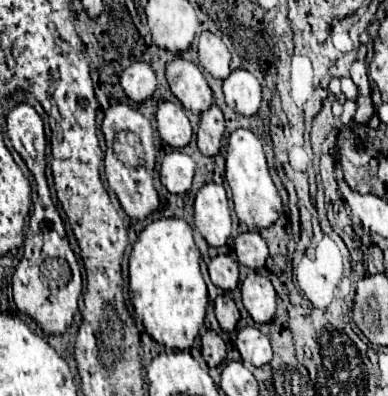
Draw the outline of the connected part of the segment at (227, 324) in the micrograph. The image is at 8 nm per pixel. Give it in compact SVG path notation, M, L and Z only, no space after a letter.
M218 295L214 299L214 313L224 331L232 331L240 319L238 307L234 305L234 301L228 295Z

